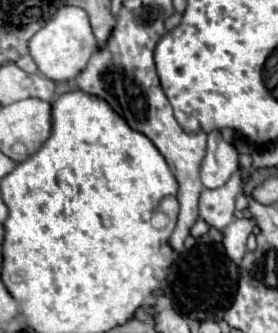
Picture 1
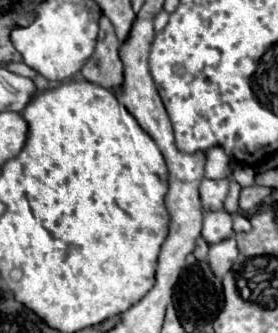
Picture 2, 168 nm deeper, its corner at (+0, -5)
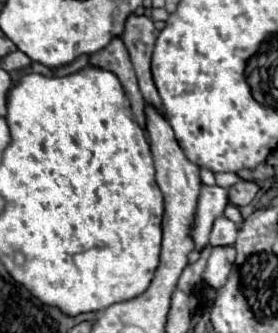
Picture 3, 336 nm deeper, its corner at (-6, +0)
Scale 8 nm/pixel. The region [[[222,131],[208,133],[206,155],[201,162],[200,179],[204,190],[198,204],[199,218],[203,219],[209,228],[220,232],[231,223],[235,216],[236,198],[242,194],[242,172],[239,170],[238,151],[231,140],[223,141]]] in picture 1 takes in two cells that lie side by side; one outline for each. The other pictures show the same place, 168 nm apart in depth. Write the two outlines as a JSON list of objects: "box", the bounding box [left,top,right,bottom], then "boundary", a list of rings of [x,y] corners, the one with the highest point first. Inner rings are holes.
[{"box":[200,131,239,189],"boundary":[[[222,131],[208,133],[206,155],[201,162],[200,179],[207,189],[217,189],[239,169],[238,151],[231,140],[223,141]]]},{"box":[198,170,242,232],"boundary":[[[237,170],[225,185],[217,189],[204,188],[198,204],[199,218],[209,228],[220,232],[231,223],[235,216],[236,198],[242,194],[242,172]]]}]

